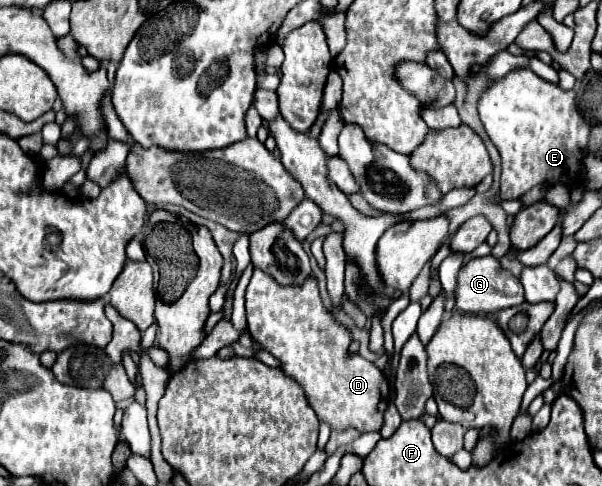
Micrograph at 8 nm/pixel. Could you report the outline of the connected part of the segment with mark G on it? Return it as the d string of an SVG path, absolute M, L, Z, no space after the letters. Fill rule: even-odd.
M493 255L471 259L467 265L461 267L457 275L457 289L455 289L455 307L465 313L497 313L501 309L521 305L525 301L521 293L521 283L515 275L501 269L499 259L495 263Z

